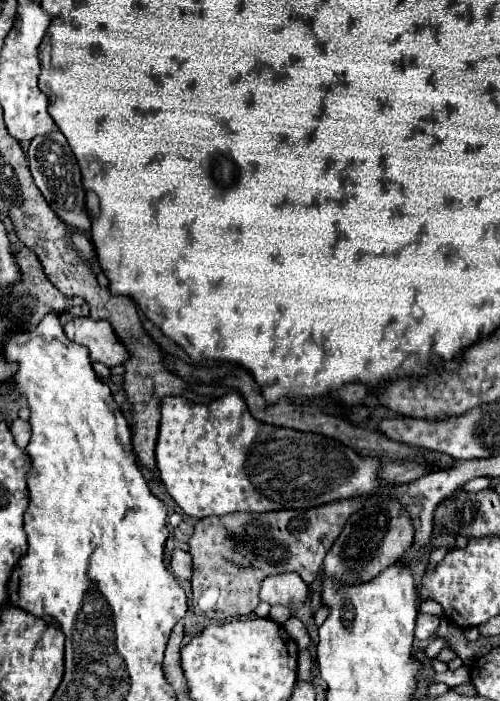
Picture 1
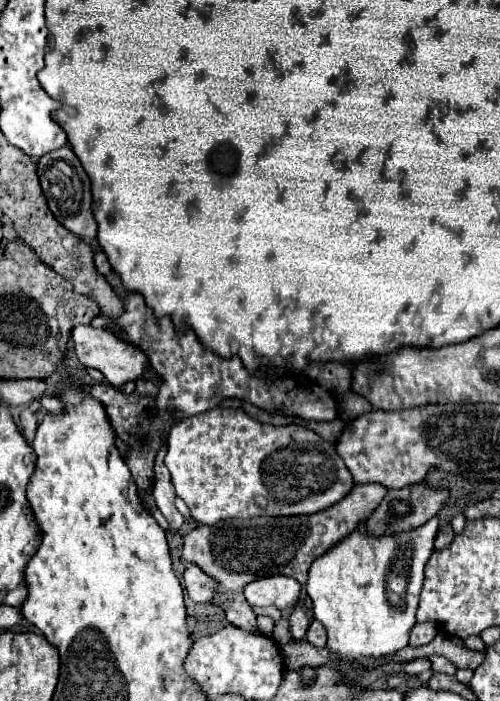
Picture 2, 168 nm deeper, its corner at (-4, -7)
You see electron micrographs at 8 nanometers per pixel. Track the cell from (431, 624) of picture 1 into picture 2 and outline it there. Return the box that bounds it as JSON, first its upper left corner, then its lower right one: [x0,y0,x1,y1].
[409,623,437,647]

